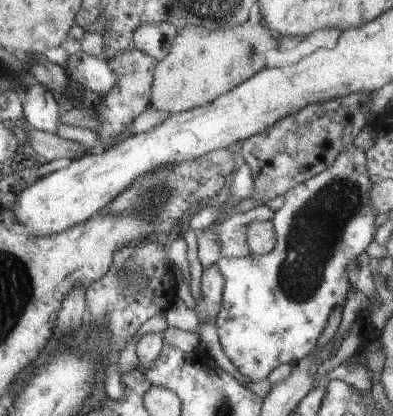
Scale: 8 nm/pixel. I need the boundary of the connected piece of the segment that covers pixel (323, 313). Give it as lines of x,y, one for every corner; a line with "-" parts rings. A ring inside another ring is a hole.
354,143
348,144
331,166
284,194
285,204
274,212
271,220
277,240
270,253
249,253
244,257
221,256
216,261
224,276
222,307
214,320
219,342
225,356
251,382
261,382
277,366
295,366
297,361
311,355
331,312
337,306
344,306
350,285
345,273
346,266
352,264
374,240
374,220
377,215
370,207
372,184
366,167
366,152

